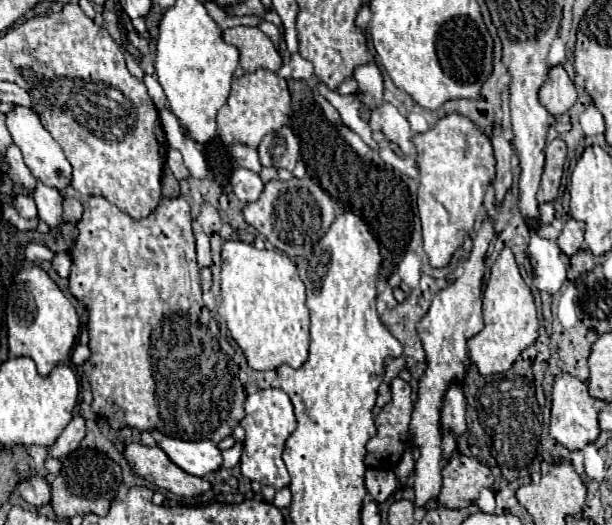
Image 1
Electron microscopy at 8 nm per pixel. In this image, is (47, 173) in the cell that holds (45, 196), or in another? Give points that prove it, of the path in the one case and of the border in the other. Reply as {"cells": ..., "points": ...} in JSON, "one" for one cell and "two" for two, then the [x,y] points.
{"cells":"two","points":[[37,180],[40,180],[42,183],[44,183],[44,185],[47,185],[48,187],[53,187],[54,189],[57,189],[61,193]]}

